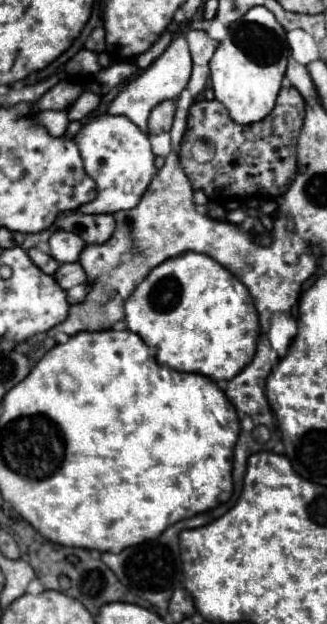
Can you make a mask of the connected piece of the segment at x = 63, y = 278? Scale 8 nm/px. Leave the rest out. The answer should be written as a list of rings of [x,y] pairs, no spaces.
[[[66,263],[66,265],[60,265],[58,267],[58,271],[56,271],[56,275],[54,275],[54,279],[58,281],[58,285],[62,287],[62,289],[70,289],[70,287],[74,287],[74,285],[80,285],[80,283],[86,283],[88,279],[86,279],[86,273],[84,273],[84,269],[82,269],[82,265],[80,263]]]

